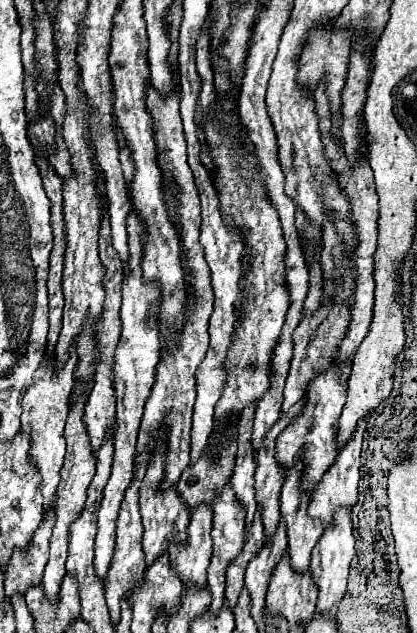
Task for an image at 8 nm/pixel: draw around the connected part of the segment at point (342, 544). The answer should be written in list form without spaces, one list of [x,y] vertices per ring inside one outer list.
[[[340,509],[336,513],[336,521],[332,527],[324,529],[320,541],[316,543],[316,549],[312,551],[312,565],[310,565],[310,575],[318,587],[318,605],[316,613],[324,617],[334,617],[338,603],[342,601],[346,593],[346,583],[348,583],[348,571],[350,571],[350,561],[354,557],[354,535],[352,535],[352,523],[350,523],[350,513],[346,509]]]

